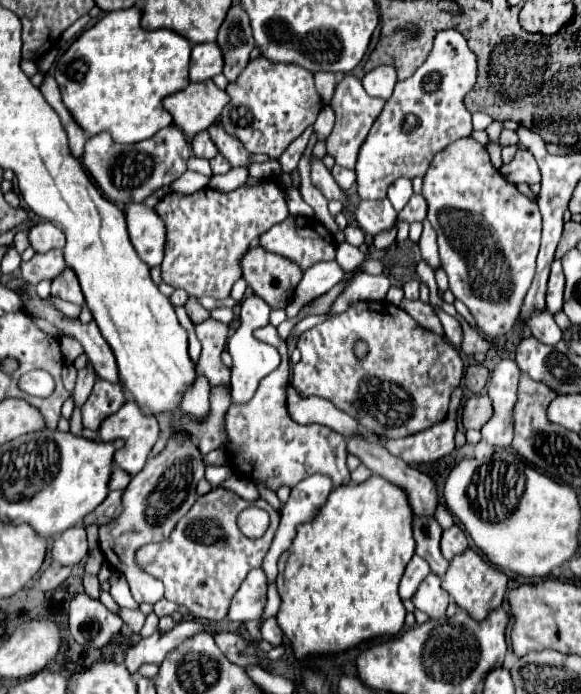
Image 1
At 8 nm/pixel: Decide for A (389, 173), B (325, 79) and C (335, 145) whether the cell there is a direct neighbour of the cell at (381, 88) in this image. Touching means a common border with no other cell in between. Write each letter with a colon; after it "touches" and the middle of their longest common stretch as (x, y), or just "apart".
A: touches (392, 91)
B: apart
C: touches (369, 94)

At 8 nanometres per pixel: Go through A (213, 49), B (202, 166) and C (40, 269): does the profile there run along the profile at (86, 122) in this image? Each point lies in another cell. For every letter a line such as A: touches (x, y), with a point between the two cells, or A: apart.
A: touches (189, 63)
B: apart
C: apart

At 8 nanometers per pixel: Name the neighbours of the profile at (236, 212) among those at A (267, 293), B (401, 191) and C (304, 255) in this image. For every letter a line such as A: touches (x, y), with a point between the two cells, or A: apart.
A: touches (239, 261)
B: apart
C: touches (274, 224)

